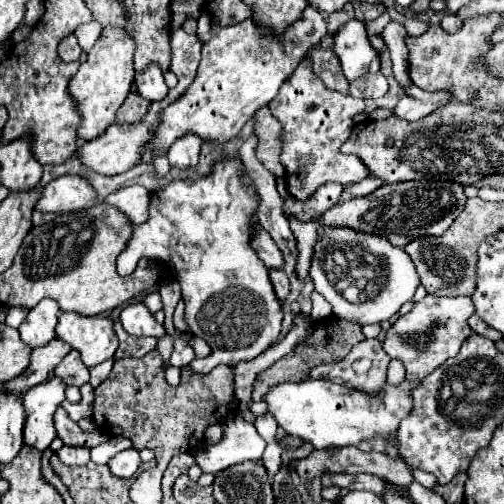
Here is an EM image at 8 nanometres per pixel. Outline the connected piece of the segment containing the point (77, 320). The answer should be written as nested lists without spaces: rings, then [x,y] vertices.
[[[63,312],[59,314],[55,338],[77,350],[83,364],[93,368],[113,358],[119,346],[111,326],[113,322],[105,316],[81,316],[75,312]]]

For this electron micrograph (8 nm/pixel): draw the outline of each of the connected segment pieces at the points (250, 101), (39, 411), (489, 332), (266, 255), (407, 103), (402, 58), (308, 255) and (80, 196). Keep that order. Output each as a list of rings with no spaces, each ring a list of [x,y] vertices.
[[[313,6],[305,8],[301,20],[289,26],[281,40],[269,40],[265,34],[257,34],[257,26],[253,24],[255,22],[247,18],[241,24],[217,28],[213,40],[203,44],[193,84],[183,96],[169,104],[165,112],[161,112],[153,128],[153,138],[141,150],[143,154],[165,156],[171,144],[185,134],[195,134],[213,144],[233,140],[255,110],[267,106],[277,96],[281,84],[293,74],[297,62],[307,56],[307,50],[319,44],[327,34],[327,24]]]
[[[51,378],[43,384],[37,384],[21,394],[21,402],[25,406],[25,428],[23,428],[23,444],[45,450],[53,442],[55,426],[53,414],[59,404],[65,400],[65,384],[57,378]]]
[[[475,314],[467,320],[469,322],[469,328],[475,332],[475,334],[481,334],[481,336],[485,336],[485,338],[489,338],[489,340],[493,340],[493,342],[497,342],[497,340],[501,340],[501,334],[497,332],[497,330],[493,330],[493,328],[489,328],[481,318],[477,318]]]
[[[255,224],[255,232],[251,236],[251,246],[257,252],[257,256],[265,262],[267,268],[281,268],[283,266],[281,250],[273,242],[273,238],[265,230],[261,230],[259,224]]]
[[[403,96],[401,102],[397,104],[395,108],[395,116],[403,118],[403,120],[409,120],[409,122],[415,122],[415,120],[421,120],[425,118],[427,114],[431,114],[433,110],[437,110],[439,106],[443,106],[441,102],[439,104],[425,104],[413,96]]]
[[[389,22],[381,34],[389,46],[391,60],[393,60],[393,72],[399,84],[409,84],[409,68],[407,68],[407,46],[405,46],[405,28],[397,22]]]
[[[291,220],[291,230],[297,238],[297,250],[299,250],[299,258],[297,258],[297,264],[295,264],[295,272],[301,280],[305,280],[309,274],[309,262],[313,258],[313,248],[315,248],[315,242],[317,242],[317,230],[319,230],[319,222],[313,220],[313,222],[297,222],[297,220]]]
[[[61,176],[43,186],[41,198],[35,204],[39,212],[77,212],[95,200],[93,186],[81,176]]]

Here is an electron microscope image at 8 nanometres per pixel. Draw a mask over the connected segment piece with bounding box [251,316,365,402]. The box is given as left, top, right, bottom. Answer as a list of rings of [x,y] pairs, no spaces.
[[[335,316],[321,320],[315,324],[315,332],[307,338],[307,342],[299,344],[297,348],[293,348],[287,356],[283,356],[281,360],[277,360],[273,366],[269,366],[267,370],[263,370],[261,374],[257,374],[255,384],[253,384],[253,394],[251,400],[259,402],[263,398],[263,394],[273,386],[273,384],[281,384],[281,382],[303,382],[305,378],[309,378],[309,370],[319,366],[319,364],[331,364],[335,360],[345,358],[345,354],[351,352],[351,348],[355,344],[359,344],[361,340],[365,340],[365,336],[361,334],[361,326],[347,322],[347,320],[339,320]]]

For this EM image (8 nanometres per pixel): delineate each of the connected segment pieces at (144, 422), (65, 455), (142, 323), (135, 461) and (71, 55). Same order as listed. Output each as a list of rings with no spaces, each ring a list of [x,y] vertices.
[[[151,350],[143,358],[115,360],[109,378],[95,388],[93,422],[97,430],[105,432],[107,436],[123,436],[123,438],[129,438],[137,450],[143,450],[143,448],[153,450],[157,462],[167,464],[173,458],[173,454],[179,454],[179,452],[195,454],[203,444],[205,428],[213,422],[223,422],[229,408],[233,410],[237,406],[237,398],[233,396],[233,372],[225,364],[219,364],[217,368],[213,368],[213,372],[205,376],[195,374],[189,368],[183,368],[181,384],[177,388],[167,384],[161,366],[163,366],[163,360],[157,350]]]
[[[63,446],[57,452],[59,460],[65,466],[85,466],[89,464],[89,450],[87,448],[75,448],[75,446]]]
[[[131,302],[129,306],[125,306],[119,314],[119,322],[123,324],[125,332],[133,336],[165,336],[165,328],[155,322],[153,314],[143,302]]]
[[[129,448],[129,450],[125,450],[125,452],[119,452],[117,456],[113,456],[113,458],[107,462],[109,470],[113,472],[113,476],[123,478],[123,480],[125,480],[125,478],[131,478],[131,476],[137,472],[139,464],[141,464],[141,458],[139,458],[139,452],[137,452],[135,448]]]
[[[69,34],[67,38],[63,38],[63,42],[59,44],[59,56],[63,62],[75,62],[81,56],[81,48],[77,44],[77,38],[73,34]]]

